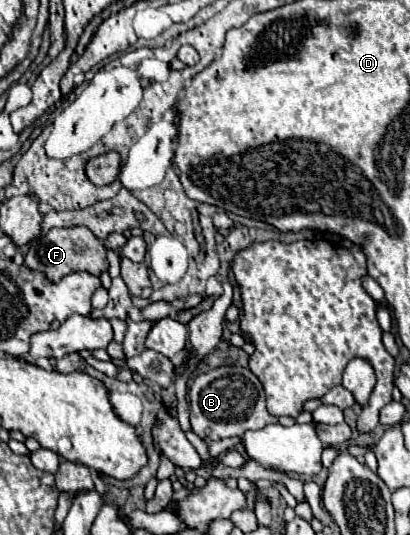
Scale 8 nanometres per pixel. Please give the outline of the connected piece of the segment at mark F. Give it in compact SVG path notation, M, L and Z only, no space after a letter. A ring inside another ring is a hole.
M72 226L72 228L52 228L46 236L34 238L28 244L26 266L42 272L44 276L48 276L48 280L58 282L60 278L72 272L88 272L92 276L100 276L104 270L108 270L108 260L106 248L86 226Z

